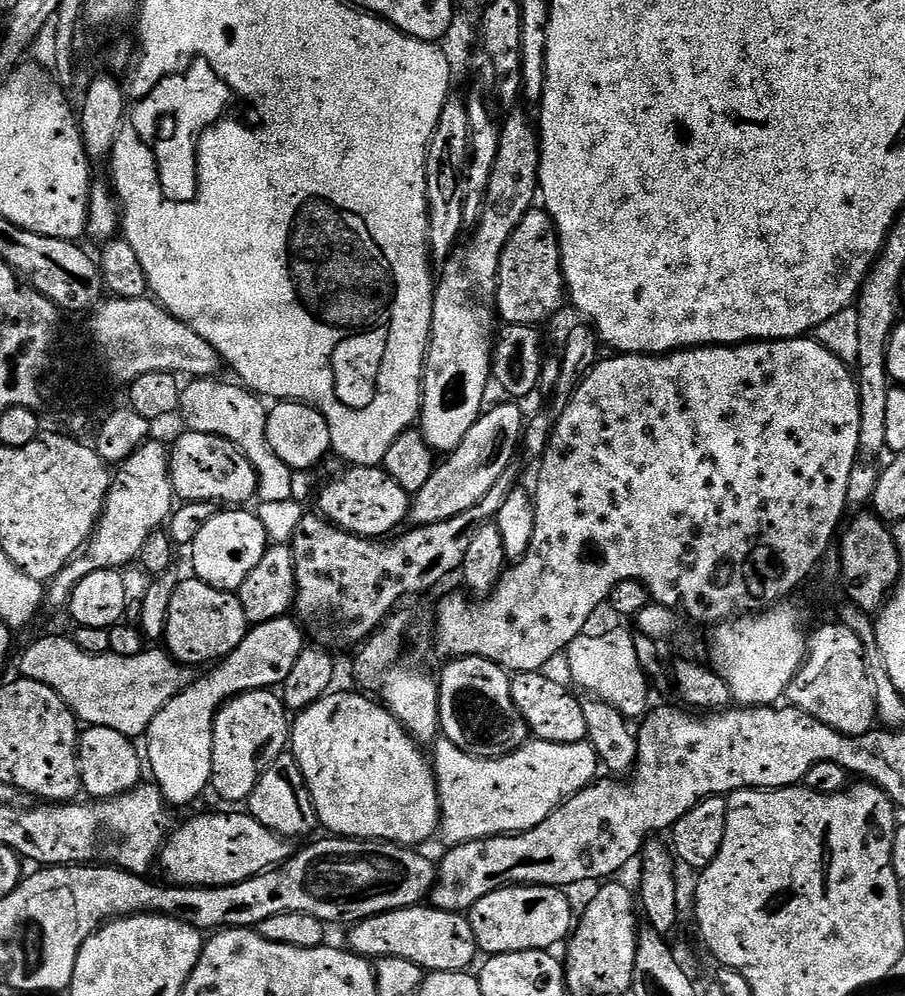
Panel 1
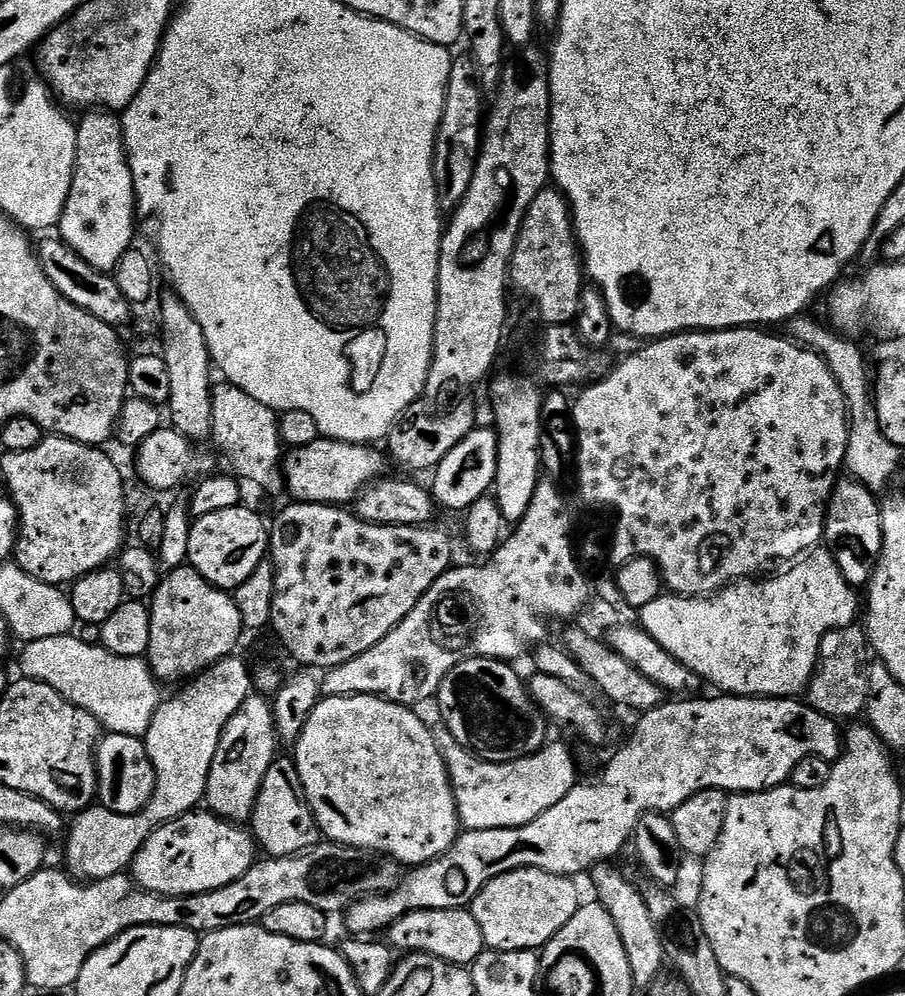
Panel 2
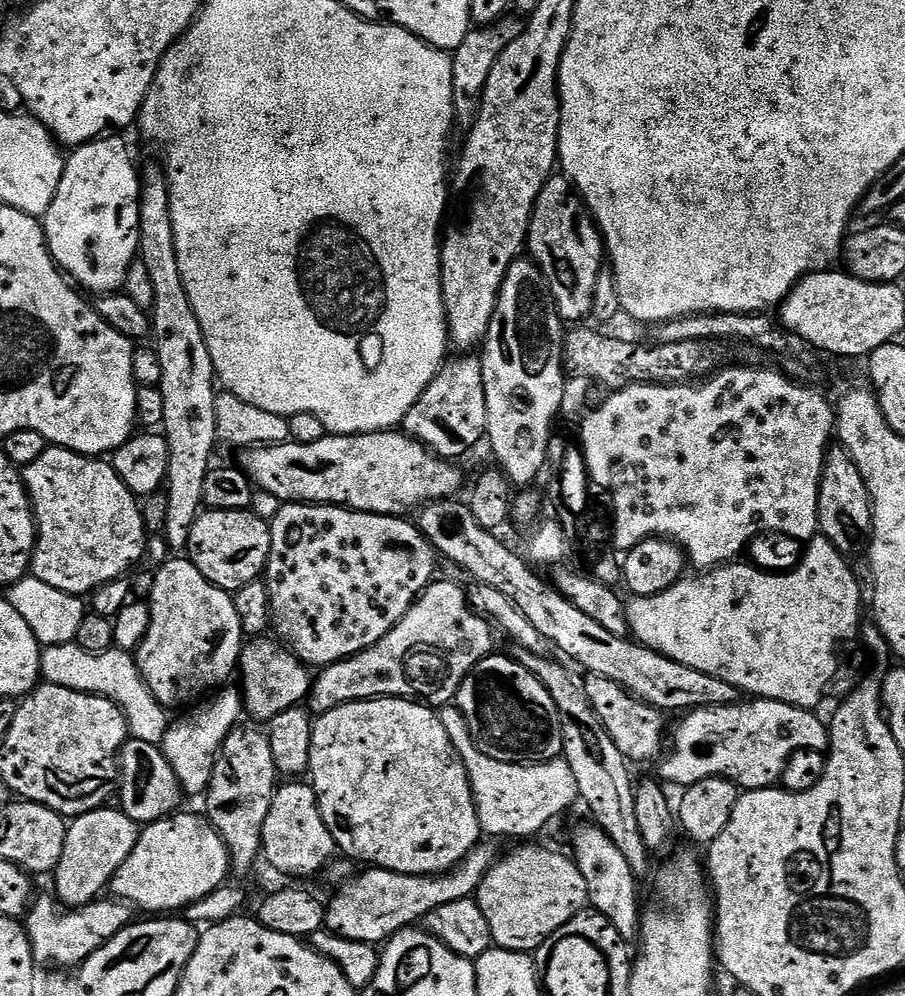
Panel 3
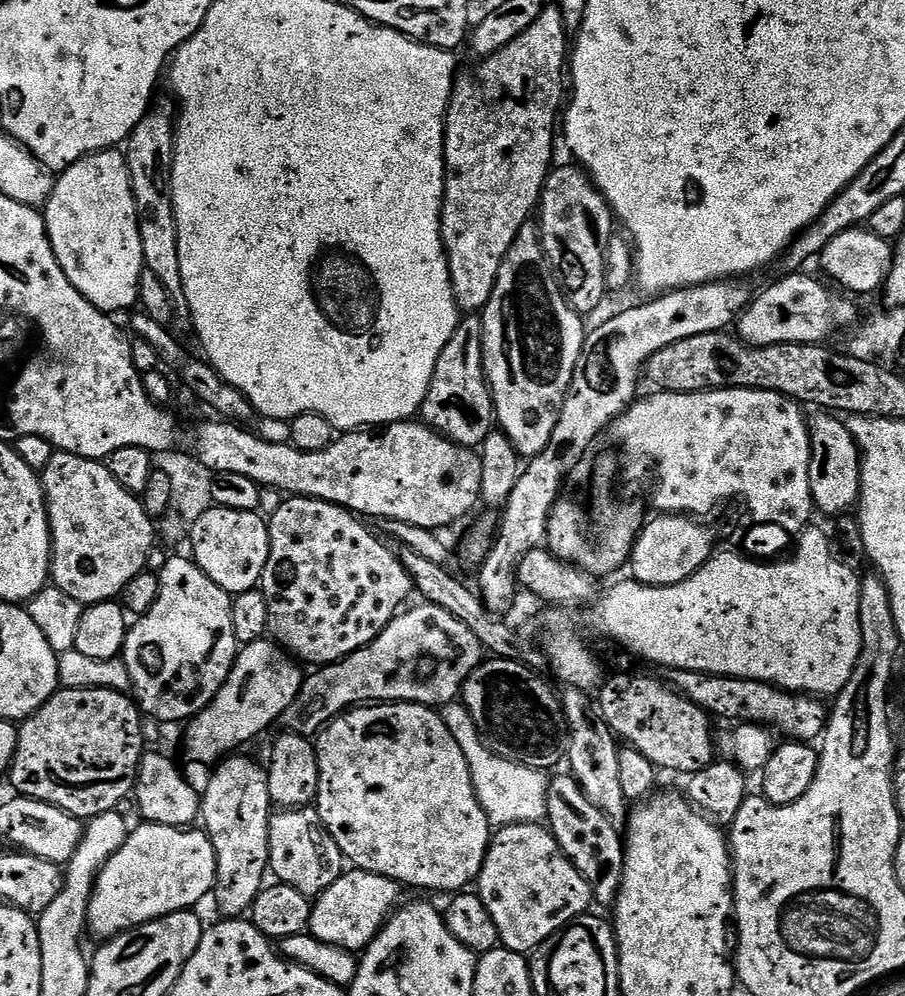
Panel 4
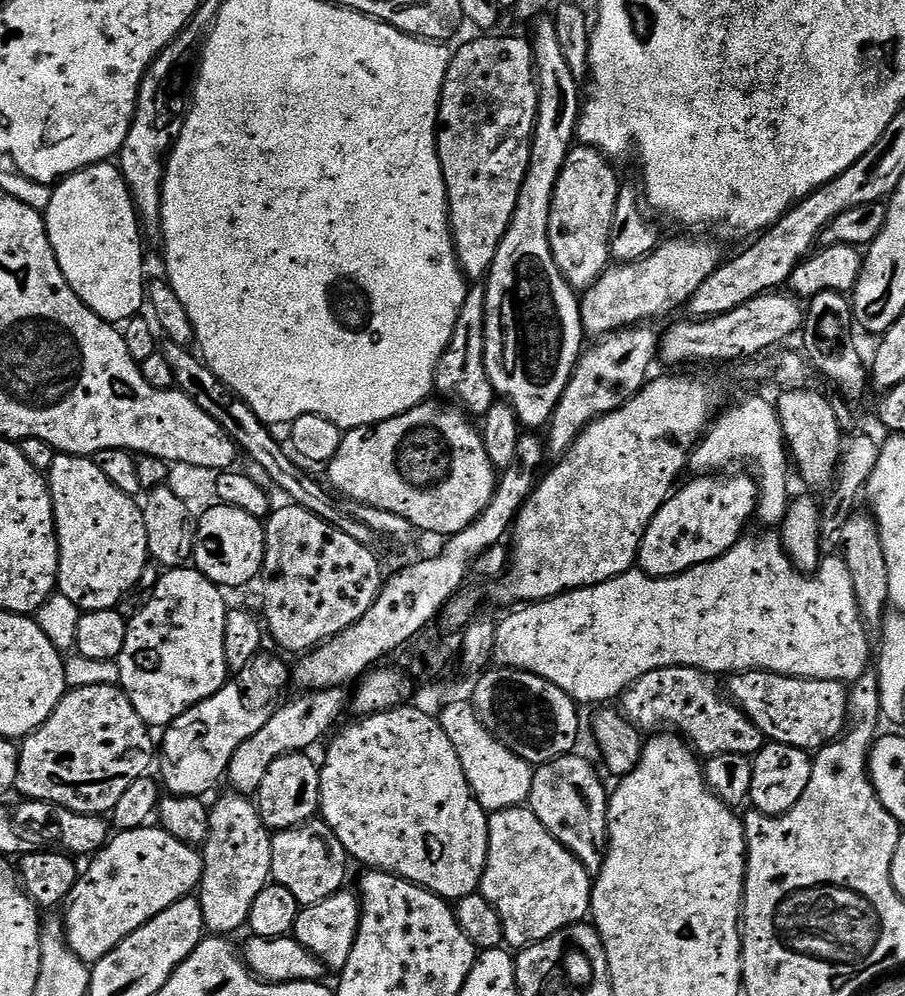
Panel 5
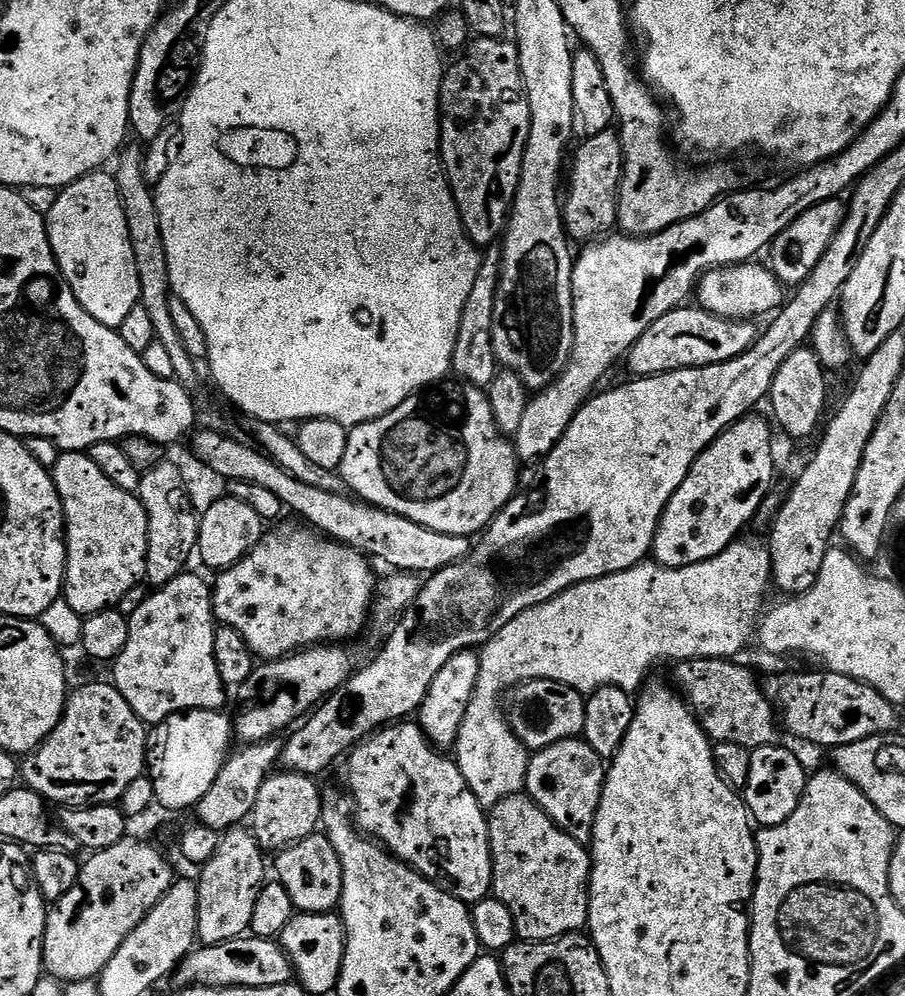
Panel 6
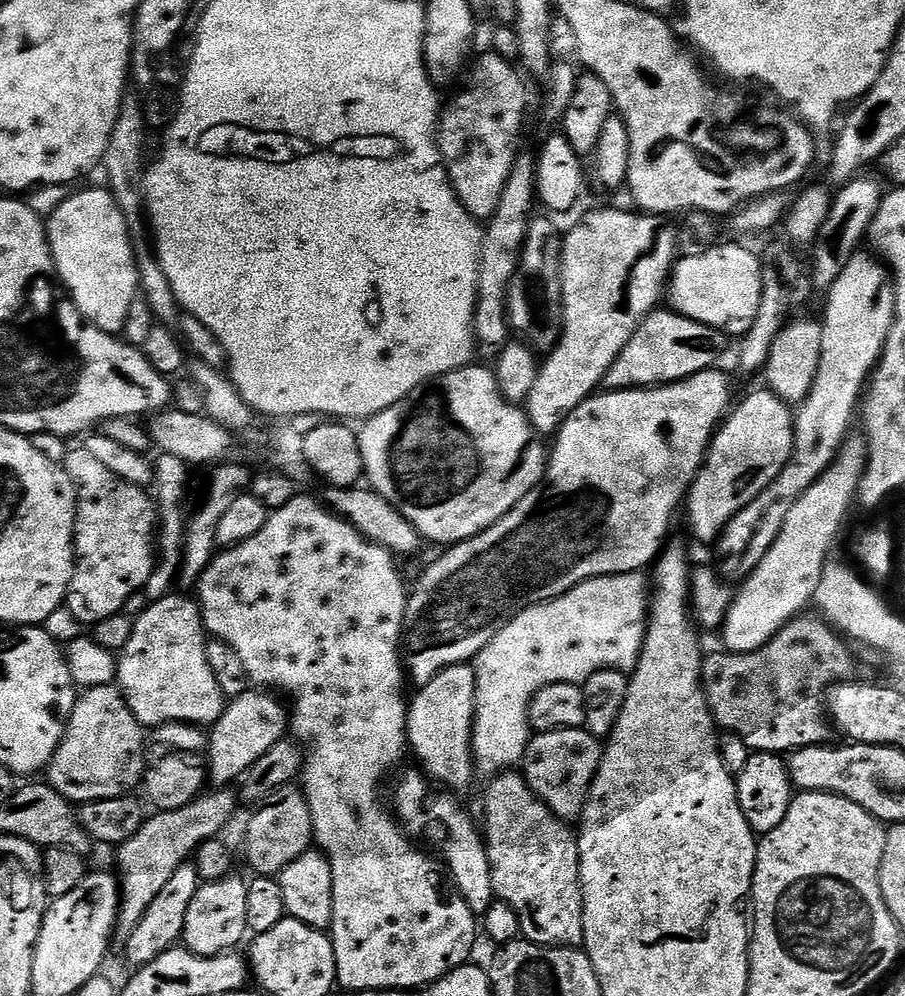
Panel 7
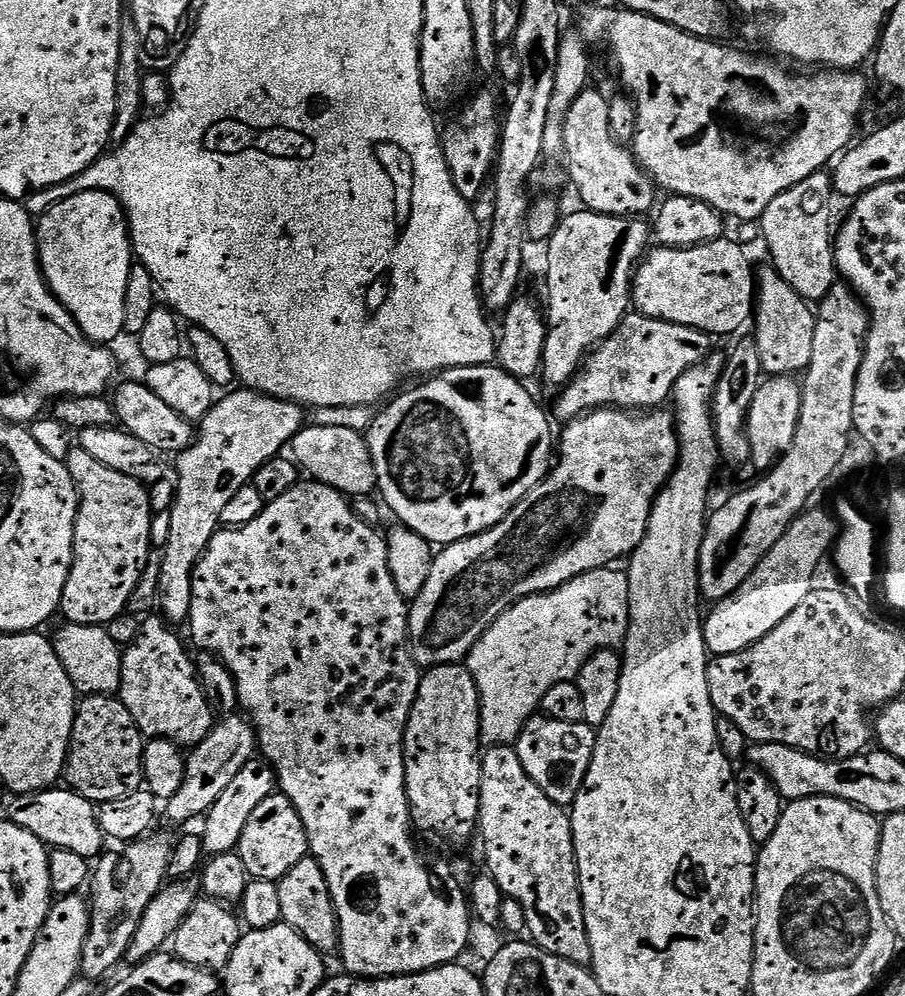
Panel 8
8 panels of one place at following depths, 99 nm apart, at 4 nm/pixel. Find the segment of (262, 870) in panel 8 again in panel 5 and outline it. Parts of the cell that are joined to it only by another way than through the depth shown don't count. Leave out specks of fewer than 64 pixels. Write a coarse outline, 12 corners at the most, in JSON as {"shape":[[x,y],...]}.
{"shape":[[279,756],[254,803],[273,833],[320,811],[320,764]]}

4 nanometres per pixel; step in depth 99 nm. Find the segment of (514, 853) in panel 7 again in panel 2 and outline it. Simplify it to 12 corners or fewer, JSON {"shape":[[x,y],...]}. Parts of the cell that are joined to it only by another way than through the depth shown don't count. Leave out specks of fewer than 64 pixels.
{"shape":[[519,868],[470,911],[494,952],[530,952],[574,918],[571,876]]}

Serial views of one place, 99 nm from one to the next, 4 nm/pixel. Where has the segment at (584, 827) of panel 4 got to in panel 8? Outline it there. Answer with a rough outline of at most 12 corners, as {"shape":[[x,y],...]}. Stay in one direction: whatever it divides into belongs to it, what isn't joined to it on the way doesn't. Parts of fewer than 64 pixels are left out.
{"shape":[[537,714],[514,745],[546,796],[570,806],[597,729]]}

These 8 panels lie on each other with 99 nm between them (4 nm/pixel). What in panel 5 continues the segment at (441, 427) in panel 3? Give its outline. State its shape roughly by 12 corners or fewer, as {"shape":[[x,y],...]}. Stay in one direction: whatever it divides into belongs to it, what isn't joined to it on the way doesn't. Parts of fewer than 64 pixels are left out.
{"shape":[[469,287],[436,367],[435,391],[482,418],[484,361],[484,290]]}

